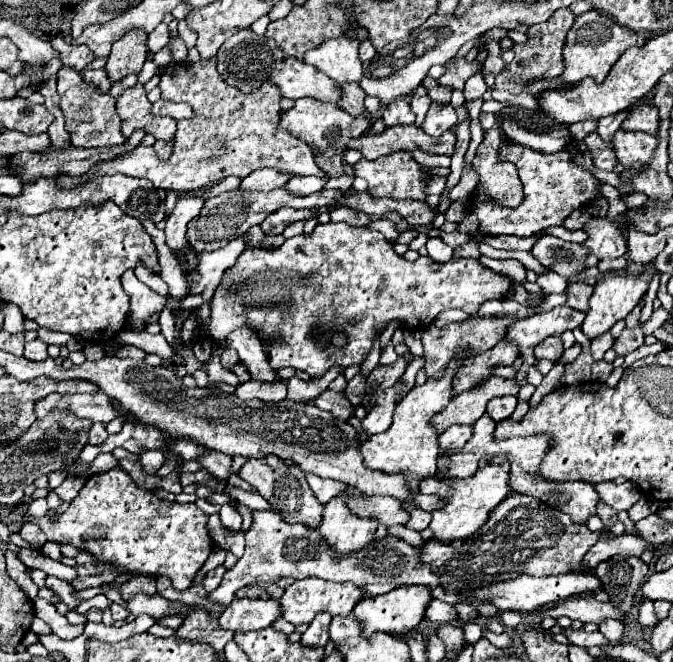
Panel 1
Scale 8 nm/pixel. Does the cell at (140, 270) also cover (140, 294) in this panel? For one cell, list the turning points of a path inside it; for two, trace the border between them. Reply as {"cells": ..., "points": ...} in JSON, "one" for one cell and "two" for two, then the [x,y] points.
{"cells":"two","points":[[133,270],[136,277],[144,285],[150,287],[152,291],[163,297],[168,296]]}

